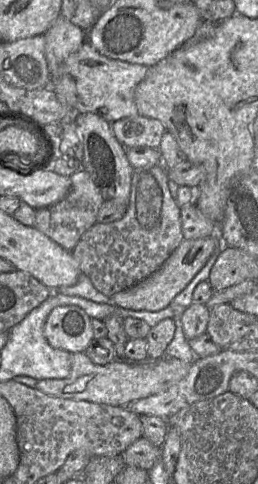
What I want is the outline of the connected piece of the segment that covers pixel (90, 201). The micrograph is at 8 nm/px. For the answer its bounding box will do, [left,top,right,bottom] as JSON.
[34,169,105,252]

